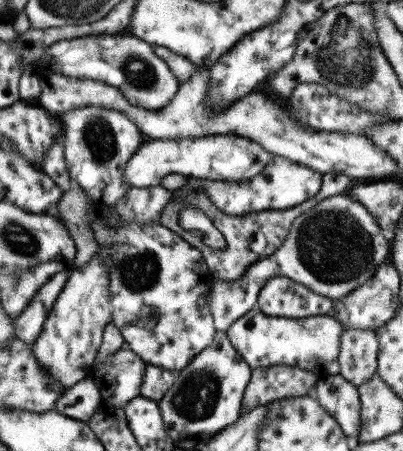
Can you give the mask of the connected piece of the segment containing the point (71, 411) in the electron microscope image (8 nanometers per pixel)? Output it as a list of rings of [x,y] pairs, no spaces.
[[[91,376],[85,377],[66,389],[66,393],[57,401],[54,410],[87,423],[95,414],[102,399],[100,387],[94,379]]]

